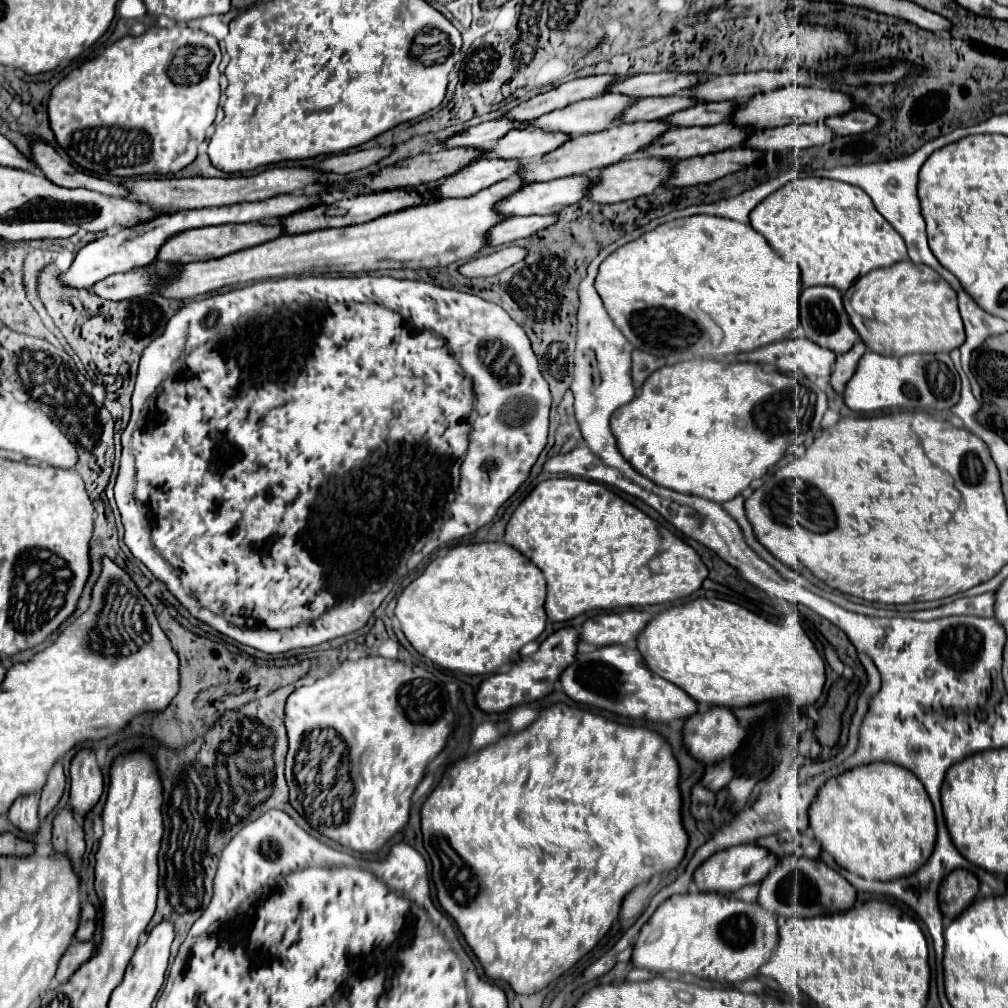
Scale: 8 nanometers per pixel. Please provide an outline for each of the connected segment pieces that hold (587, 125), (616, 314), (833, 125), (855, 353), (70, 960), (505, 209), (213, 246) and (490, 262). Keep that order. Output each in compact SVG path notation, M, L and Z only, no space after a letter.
M602 94L590 100L580 100L536 118L530 124L530 130L562 132L570 138L588 132L600 132L604 128L610 128L620 116L620 110L624 110L624 106L630 106L632 102L634 98L622 98L618 94Z
M688 216L660 224L658 228L644 232L640 238L614 250L600 264L594 288L600 294L612 322L616 324L616 328L620 328L620 332L630 340L634 348L640 348L654 356L668 356L684 350L684 342L678 342L678 316L682 316L684 312L680 306L676 306L676 302L672 302L672 290L676 290L676 282L680 282L680 278L688 274L688 270L694 270L690 276L692 290L688 294L688 304L708 314L720 326L720 330L724 332L720 340L720 344L724 344L724 354L756 350L764 344L786 338L800 324L798 294L800 290L804 290L802 272L796 264L784 262L768 246L764 236L752 228L750 220L749 224L740 224L718 216Z
M850 110L846 114L826 118L824 124L836 136L846 136L846 134L860 134L864 130L870 130L876 124L876 118L872 118L872 114L864 114L864 110Z
M858 340L846 354L836 356L836 362L834 362L834 368L832 368L832 374L830 374L830 386L834 388L836 394L844 392L844 386L852 378L856 364L858 364L858 360L864 352L866 352L866 346L864 346L864 342Z
M72 942L68 946L68 950L64 952L64 956L60 958L58 970L56 970L56 980L62 984L70 978L70 974L74 974L74 970L84 964L94 952L94 944L92 942Z
M568 176L568 178L528 184L498 200L494 210L502 216L556 214L564 206L582 200L590 184L592 178L586 176Z
M222 224L222 226L208 226L208 228L194 228L194 230L184 230L182 234L170 236L162 248L158 250L156 260L160 262L172 262L172 264L186 264L186 262L198 262L198 260L212 260L212 258L222 258L226 254L274 240L282 234L280 226L270 226L270 224Z
M504 246L498 248L496 252L490 254L482 254L474 260L468 260L466 264L462 264L458 268L458 272L466 278L476 278L476 276L494 276L502 270L506 270L508 266L520 262L526 256L526 250L520 246Z

